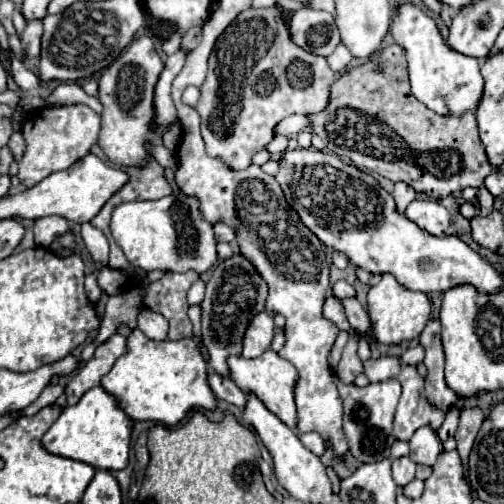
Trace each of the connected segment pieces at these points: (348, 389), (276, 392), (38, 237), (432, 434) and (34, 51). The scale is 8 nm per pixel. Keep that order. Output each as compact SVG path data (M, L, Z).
M337 380L339 396L343 400L343 432L349 442L349 450L361 462L377 462L391 456L391 446L395 442L393 436L393 416L401 396L401 384L397 380L369 384L365 388L357 388L353 384L341 384Z
M267 350L263 356L247 360L243 356L233 356L229 358L229 370L231 370L231 380L247 392L253 392L259 396L259 400L281 420L285 422L291 430L297 430L297 406L293 400L293 388L297 384L297 370L293 364L283 360L277 352Z
M43 216L35 220L35 244L49 246L53 238L65 234L69 230L67 220L63 216Z
M419 428L413 434L413 438L409 440L409 446L411 446L409 458L415 464L433 466L435 460L437 460L437 456L443 452L443 444L441 444L437 432L431 430L431 428Z
M29 20L23 34L21 34L21 42L23 42L23 46L27 50L27 58L31 62L35 62L39 56L41 32L43 32L43 20Z

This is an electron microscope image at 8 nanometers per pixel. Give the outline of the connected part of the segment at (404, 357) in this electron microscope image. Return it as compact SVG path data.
M407 348L401 356L399 356L399 364L401 366L417 366L423 360L423 348Z

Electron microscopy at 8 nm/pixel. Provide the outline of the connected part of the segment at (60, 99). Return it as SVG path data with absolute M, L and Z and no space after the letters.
M65 82L63 86L57 86L45 100L45 106L65 106L65 104L87 104L91 106L97 114L101 114L101 102L95 96L89 96L79 84L69 84Z

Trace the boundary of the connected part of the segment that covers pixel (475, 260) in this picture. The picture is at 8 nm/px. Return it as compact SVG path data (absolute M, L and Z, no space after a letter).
M315 148L285 150L275 176L287 204L299 214L301 222L331 250L343 252L349 262L373 274L393 274L399 284L425 294L445 292L469 282L479 292L497 292L499 272L455 236L431 236L395 210L393 196L379 182L343 162L333 152Z

